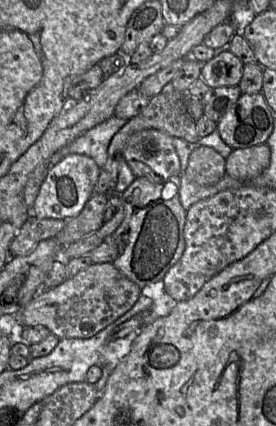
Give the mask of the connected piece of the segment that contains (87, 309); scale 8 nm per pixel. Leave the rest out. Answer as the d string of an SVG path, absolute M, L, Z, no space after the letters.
M92 263L54 288L40 291L18 313L25 327L42 325L59 339L91 338L125 314L138 300L141 288L113 263Z

